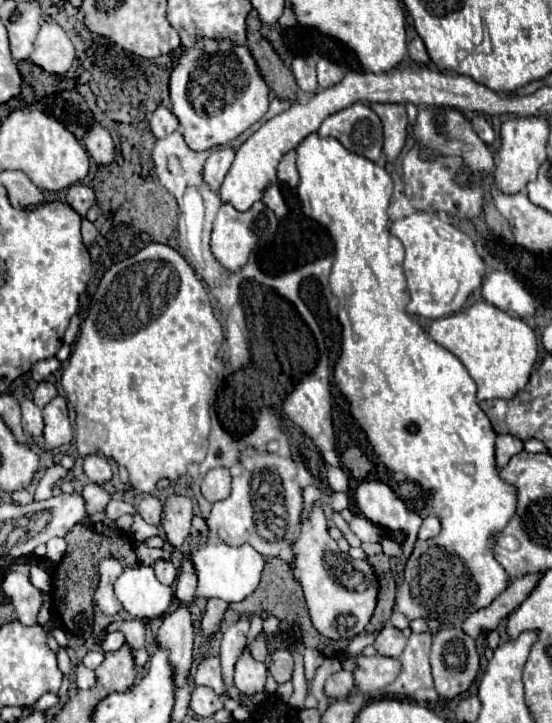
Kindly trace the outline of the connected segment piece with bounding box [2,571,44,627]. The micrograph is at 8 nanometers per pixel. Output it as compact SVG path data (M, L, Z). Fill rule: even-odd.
M10 571L6 573L4 581L2 581L2 589L6 593L6 597L12 599L14 607L16 607L16 613L18 613L18 621L26 627L32 627L36 625L36 617L38 617L38 609L44 601L44 593L38 591L28 575L22 575L22 573L16 573L16 571Z

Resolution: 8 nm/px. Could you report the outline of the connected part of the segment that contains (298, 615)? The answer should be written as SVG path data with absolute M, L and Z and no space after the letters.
M274 557L266 563L264 571L262 571L262 579L260 579L260 585L256 587L256 591L244 599L242 603L230 603L228 605L228 611L236 611L240 613L242 617L250 617L250 615L260 615L260 613L268 613L268 615L274 615L278 621L288 621L288 623L298 623L300 631L302 631L302 643L308 645L308 647L318 647L320 645L320 653L326 655L326 657L336 657L336 641L332 639L324 639L314 627L312 627L312 621L308 619L308 607L306 607L306 601L304 601L304 595L302 595L302 587L300 583L294 579L292 575L292 569L286 561L282 561L280 557Z

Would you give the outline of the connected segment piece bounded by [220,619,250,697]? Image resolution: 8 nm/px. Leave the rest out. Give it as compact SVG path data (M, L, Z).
M240 619L234 625L230 625L222 637L222 647L220 647L222 679L226 685L226 695L230 695L230 697L242 697L242 693L234 685L234 665L246 647L248 629L250 629L250 621Z

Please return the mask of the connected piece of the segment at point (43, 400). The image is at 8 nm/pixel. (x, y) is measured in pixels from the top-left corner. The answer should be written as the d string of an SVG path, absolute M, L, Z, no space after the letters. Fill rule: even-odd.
M42 381L42 383L38 385L38 389L34 391L34 403L36 403L40 409L44 409L54 397L56 397L56 387L54 387L52 383L48 383L48 381Z

